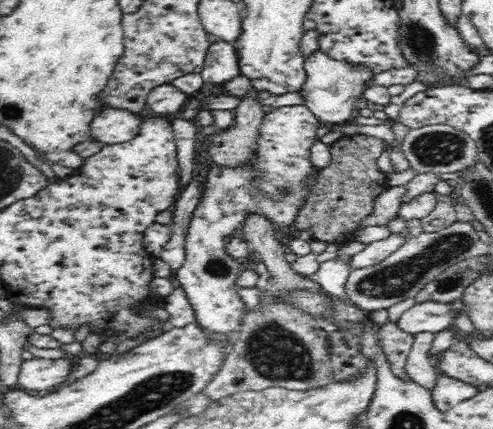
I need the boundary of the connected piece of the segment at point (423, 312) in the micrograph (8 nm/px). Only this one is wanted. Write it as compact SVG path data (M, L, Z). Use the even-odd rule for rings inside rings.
M461 298L454 300L452 304L424 300L404 312L396 324L408 334L426 331L437 333L452 326L452 321L461 313L465 313L465 304Z

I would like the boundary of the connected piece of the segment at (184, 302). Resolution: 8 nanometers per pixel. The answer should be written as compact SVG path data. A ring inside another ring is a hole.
M177 284L170 294L164 298L162 307L168 311L169 316L168 321L161 320L160 331L162 331L162 334L174 327L184 327L196 322L194 309L192 309L184 289Z

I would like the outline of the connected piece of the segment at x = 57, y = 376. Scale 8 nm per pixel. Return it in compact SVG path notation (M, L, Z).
M35 358L23 360L18 375L17 387L20 390L48 390L55 384L66 380L76 368L66 358L44 359Z

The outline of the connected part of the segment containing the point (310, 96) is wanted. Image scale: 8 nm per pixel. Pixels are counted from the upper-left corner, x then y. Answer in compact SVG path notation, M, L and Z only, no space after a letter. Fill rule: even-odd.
M316 49L305 58L304 66L306 80L300 87L300 94L304 98L304 105L326 125L348 121L357 114L354 102L361 98L366 88L366 82L374 78L374 73L366 65L348 65L346 61L336 60L330 55Z

